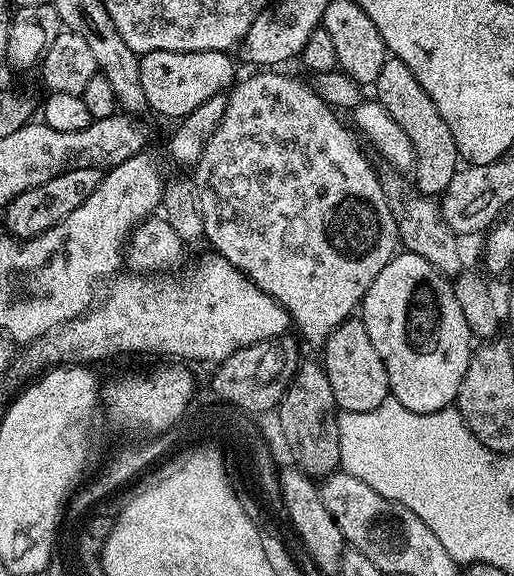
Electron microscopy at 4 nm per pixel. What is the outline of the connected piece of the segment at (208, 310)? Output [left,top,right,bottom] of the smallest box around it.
[16,251,292,379]

